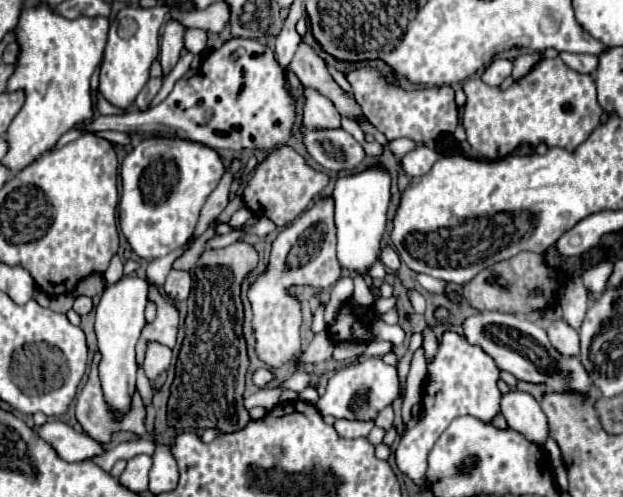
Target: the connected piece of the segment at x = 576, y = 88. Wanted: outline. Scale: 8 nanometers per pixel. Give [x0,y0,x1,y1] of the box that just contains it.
[462,58,604,160]

